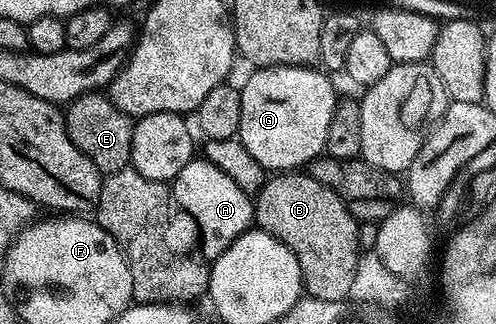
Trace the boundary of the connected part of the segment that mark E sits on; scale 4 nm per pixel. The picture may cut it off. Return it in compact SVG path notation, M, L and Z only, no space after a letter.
M92 92L74 98L66 107L65 117L69 140L73 140L73 144L77 144L77 148L81 148L81 152L89 156L89 160L93 160L100 174L106 176L131 166L135 122L130 114L116 108L106 93Z

